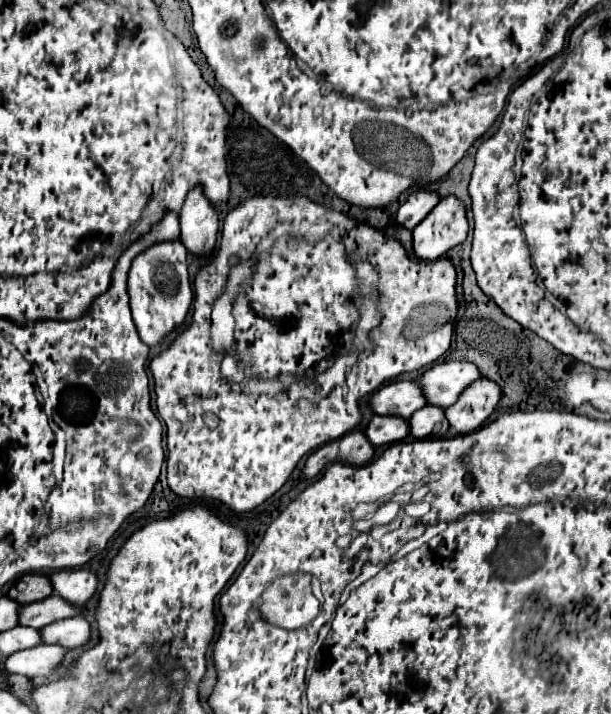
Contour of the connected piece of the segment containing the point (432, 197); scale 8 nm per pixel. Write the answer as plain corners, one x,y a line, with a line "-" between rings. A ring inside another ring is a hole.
426,187
414,191
406,203
398,209
398,215
396,215
396,221
400,225
404,225
406,229
414,229
436,205
438,205
440,197
436,191
430,191

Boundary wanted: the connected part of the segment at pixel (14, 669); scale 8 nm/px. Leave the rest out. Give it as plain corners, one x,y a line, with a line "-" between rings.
38,645
6,657
4,667
8,673
20,673
28,679
50,677
64,663
66,653
68,649
60,645

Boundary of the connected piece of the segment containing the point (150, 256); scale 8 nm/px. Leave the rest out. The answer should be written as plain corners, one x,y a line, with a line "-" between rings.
180,239
160,241
142,251
138,257
134,257
130,265
128,295
130,295
132,319
136,323
140,339
150,347
162,343
162,339
174,329
180,329
188,315
192,303
192,287
188,279
186,255
188,251

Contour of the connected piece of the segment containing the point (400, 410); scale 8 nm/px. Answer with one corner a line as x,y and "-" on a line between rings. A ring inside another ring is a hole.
396,381
376,391
372,395
370,407
378,415
400,415
408,419
426,403
428,401
416,381

